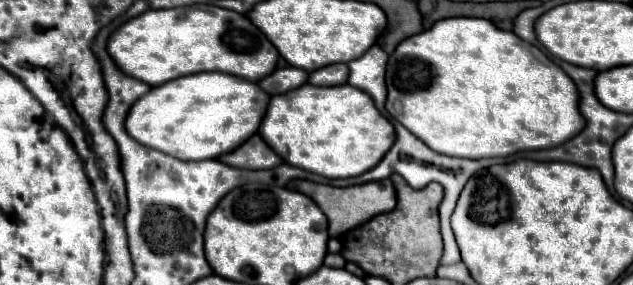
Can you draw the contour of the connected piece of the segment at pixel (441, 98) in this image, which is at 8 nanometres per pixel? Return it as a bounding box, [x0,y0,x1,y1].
[386,18,586,160]

